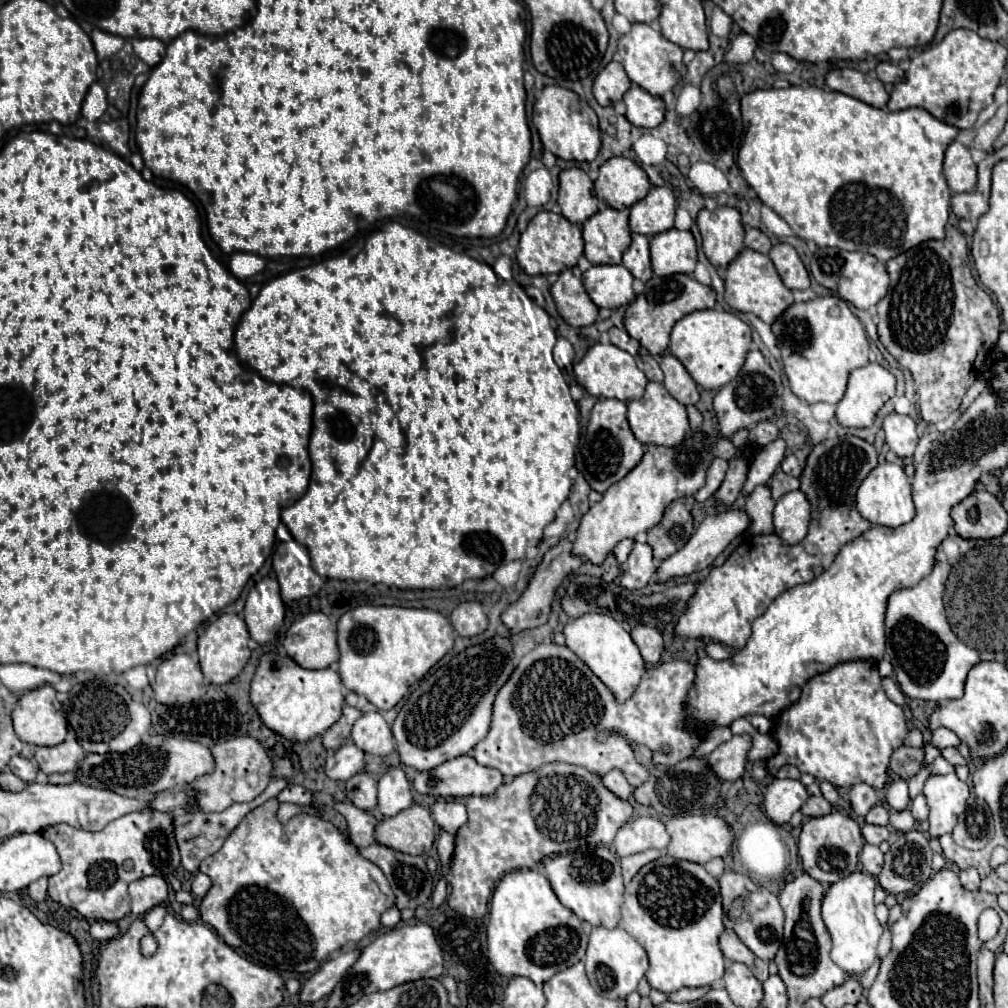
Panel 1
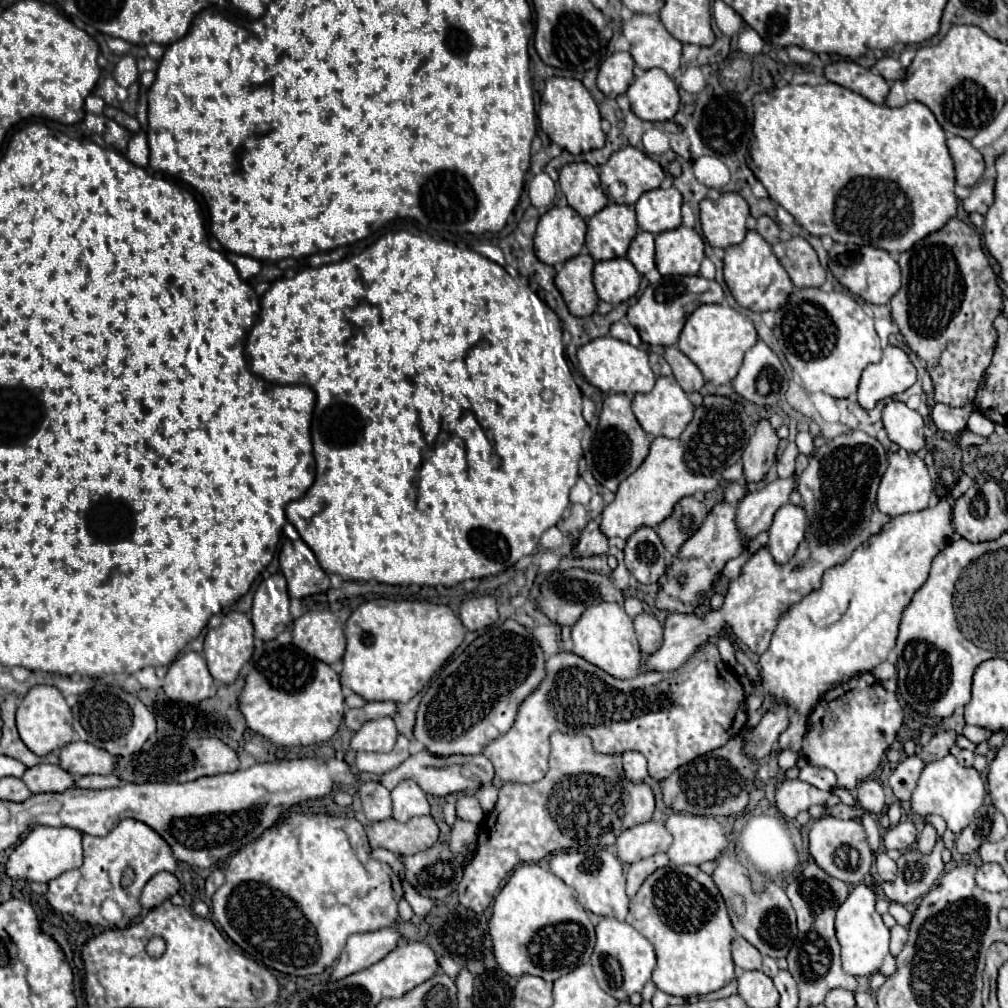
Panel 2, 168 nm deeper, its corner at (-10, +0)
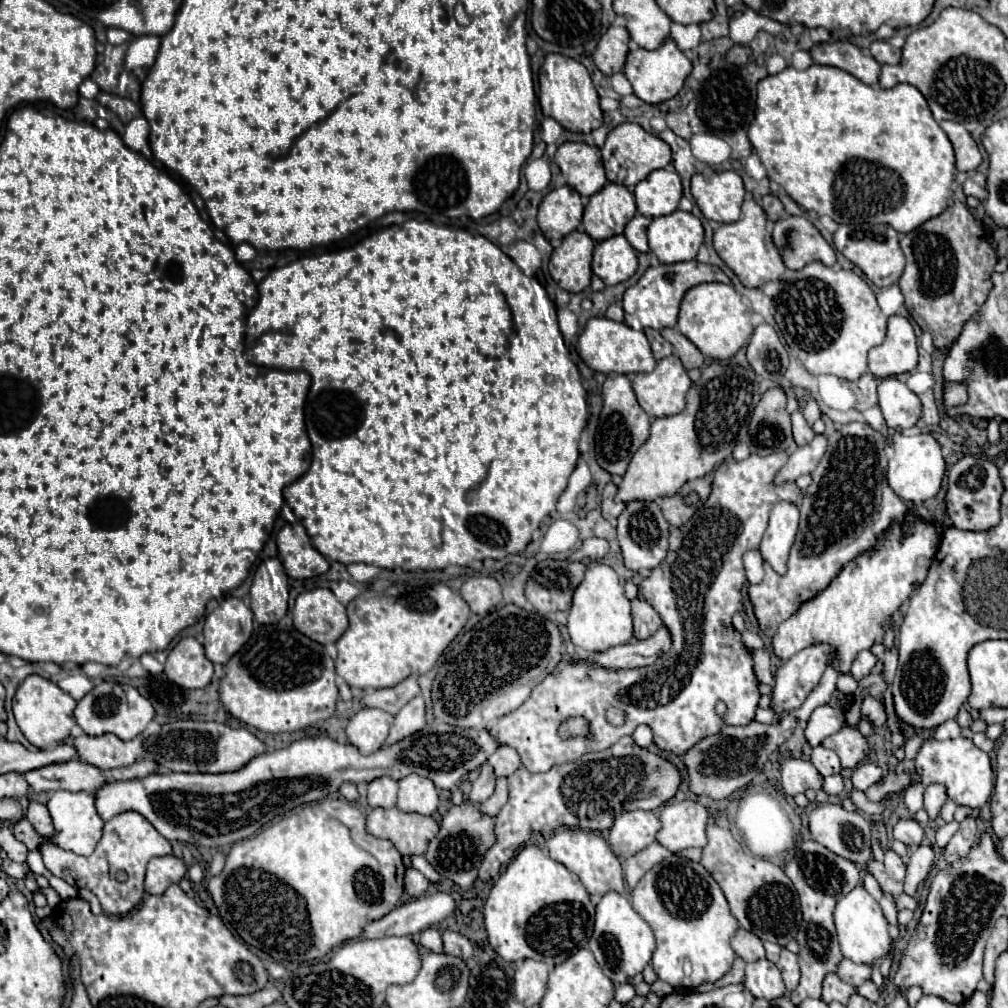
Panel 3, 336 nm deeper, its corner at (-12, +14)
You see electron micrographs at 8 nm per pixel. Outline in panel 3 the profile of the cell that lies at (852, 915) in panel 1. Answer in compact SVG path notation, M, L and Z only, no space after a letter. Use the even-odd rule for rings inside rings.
M863 884L855 886L847 896L843 896L835 906L835 926L841 944L841 952L855 964L873 964L881 960L885 954L891 952L891 938L889 938L889 922L885 920L881 906L877 904L871 894L863 888Z

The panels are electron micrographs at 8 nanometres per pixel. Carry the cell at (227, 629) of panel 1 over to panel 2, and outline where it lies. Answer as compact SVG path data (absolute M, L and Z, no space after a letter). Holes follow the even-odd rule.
M227 612L217 628L209 628L205 636L205 660L217 682L231 684L253 654L253 624L243 612Z

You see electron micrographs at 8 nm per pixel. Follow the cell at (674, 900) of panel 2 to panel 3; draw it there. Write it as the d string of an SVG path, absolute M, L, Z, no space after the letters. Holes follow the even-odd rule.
M673 854L663 862L655 864L631 892L631 904L655 934L657 950L653 952L651 964L659 980L671 984L673 988L695 988L705 982L717 982L731 968L735 952L731 950L729 940L739 926L735 922L735 916L729 912L723 890L719 890L719 884L711 878L711 874L707 874L707 870L699 862Z

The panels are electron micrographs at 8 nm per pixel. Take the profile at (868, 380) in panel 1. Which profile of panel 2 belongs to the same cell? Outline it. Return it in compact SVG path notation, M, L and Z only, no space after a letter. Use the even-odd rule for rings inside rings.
M887 346L883 352L883 360L877 364L869 364L859 382L857 402L871 410L879 400L891 398L899 392L905 392L917 380L917 370L911 364L905 350L897 346Z

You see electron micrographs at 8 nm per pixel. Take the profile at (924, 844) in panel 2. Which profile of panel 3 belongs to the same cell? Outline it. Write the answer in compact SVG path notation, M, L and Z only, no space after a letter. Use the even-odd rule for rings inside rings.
M921 844L911 854L911 862L907 864L907 878L905 878L905 892L909 896L913 896L919 882L927 878L929 870L933 866L933 860L935 860L935 848L931 844Z

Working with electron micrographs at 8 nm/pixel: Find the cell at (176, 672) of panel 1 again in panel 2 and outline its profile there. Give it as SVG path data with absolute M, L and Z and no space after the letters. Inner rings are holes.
M197 652L181 654L167 670L163 678L163 692L171 700L197 704L215 696L217 686L207 670L205 658Z

